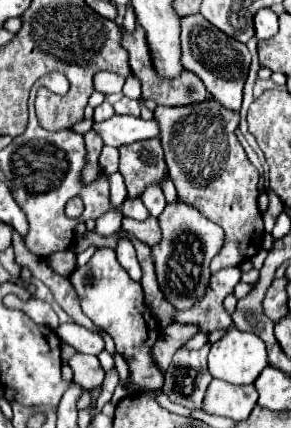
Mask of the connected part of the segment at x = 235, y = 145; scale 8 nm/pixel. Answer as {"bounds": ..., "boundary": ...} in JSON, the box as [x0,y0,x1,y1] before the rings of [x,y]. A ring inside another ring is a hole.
{"bounds":[155,100,265,272],"boundary":[[[209,100],[179,108],[157,106],[155,120],[161,126],[165,162],[179,200],[195,206],[205,218],[225,230],[225,244],[211,260],[211,272],[239,266],[255,256],[265,234],[257,206],[259,174],[235,136],[239,114],[225,110],[217,100]]]}

